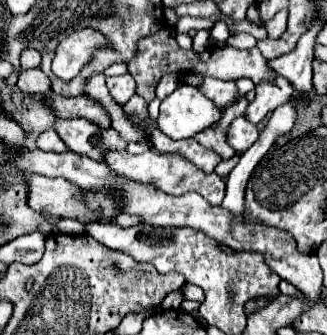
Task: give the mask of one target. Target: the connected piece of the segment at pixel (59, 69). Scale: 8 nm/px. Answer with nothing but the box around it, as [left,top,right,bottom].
[52,28,109,81]

